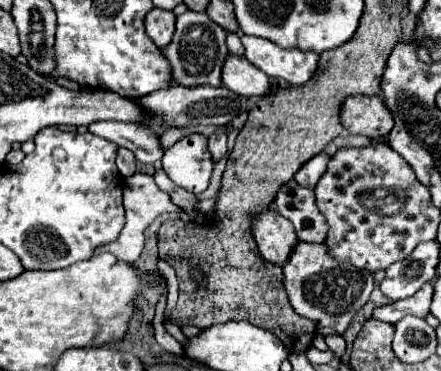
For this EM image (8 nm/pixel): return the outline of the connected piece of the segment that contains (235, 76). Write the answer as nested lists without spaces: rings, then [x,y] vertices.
[[[229,56],[223,66],[223,86],[241,96],[265,96],[271,90],[269,78],[241,56]]]

